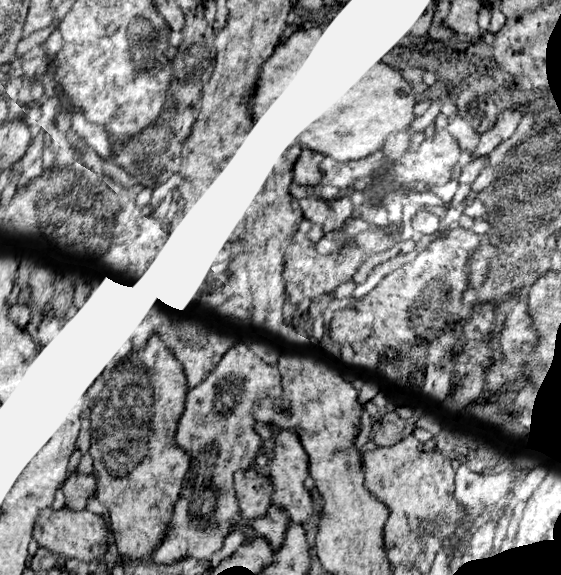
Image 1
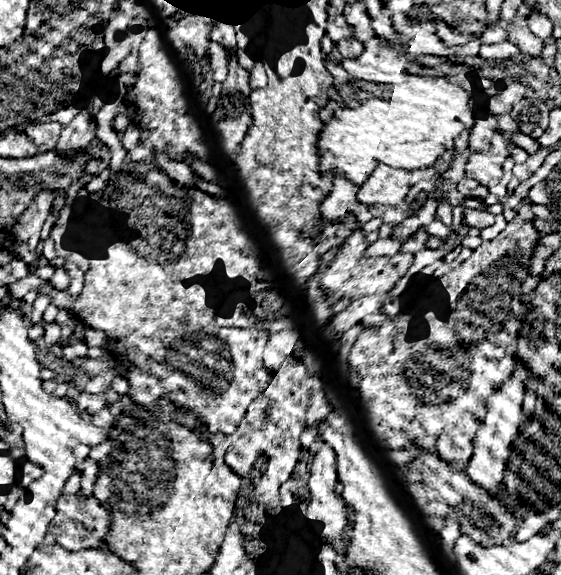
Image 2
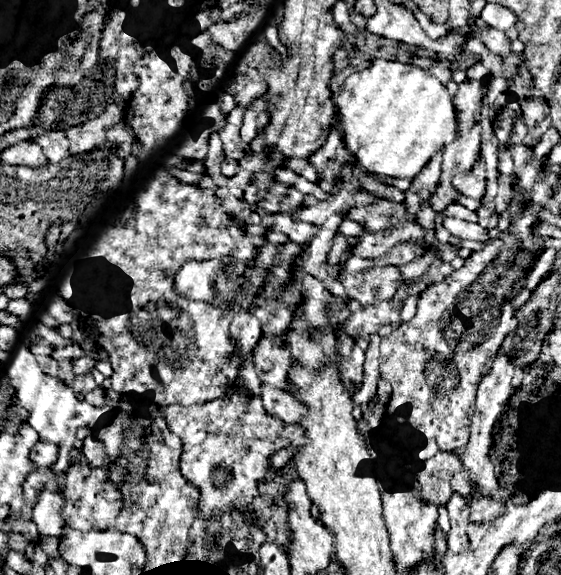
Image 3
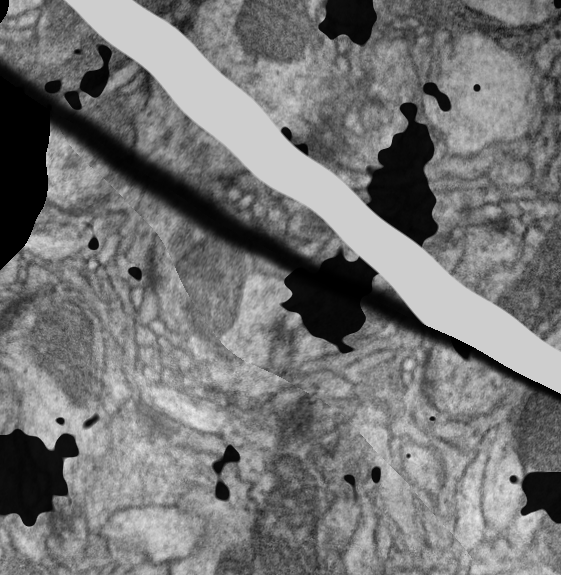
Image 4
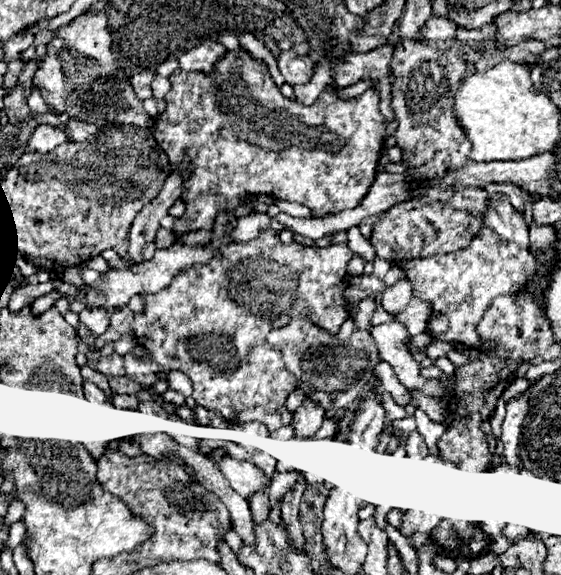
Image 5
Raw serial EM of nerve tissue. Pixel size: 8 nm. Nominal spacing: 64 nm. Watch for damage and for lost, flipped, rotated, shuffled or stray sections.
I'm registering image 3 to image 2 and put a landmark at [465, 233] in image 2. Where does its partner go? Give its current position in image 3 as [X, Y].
[449, 247]

